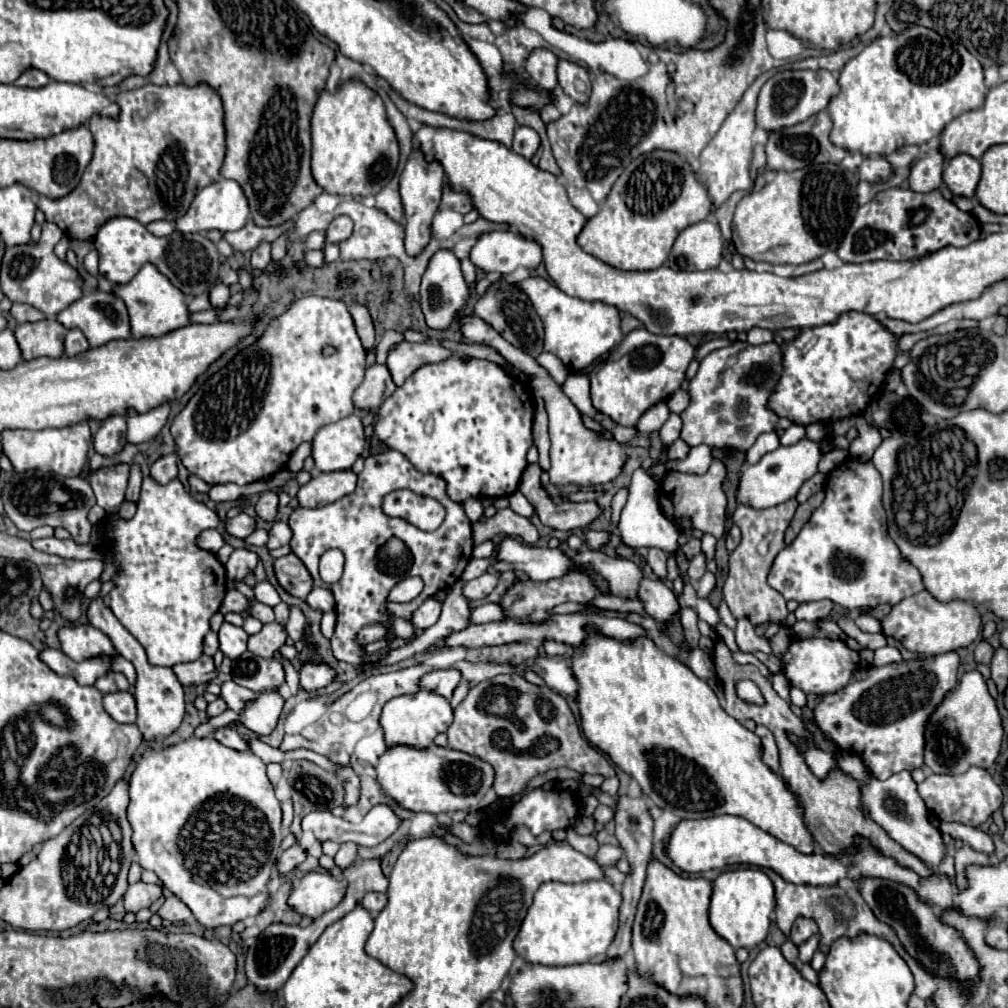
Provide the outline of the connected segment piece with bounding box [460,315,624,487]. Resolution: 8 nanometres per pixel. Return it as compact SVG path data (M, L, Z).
M460 317L462 323L462 333L468 341L472 343L480 343L480 345L488 345L494 351L498 351L508 365L512 365L514 369L518 369L520 373L526 373L530 377L530 391L534 397L542 397L546 403L546 411L550 417L550 461L552 467L548 471L550 481L554 485L602 485L608 483L612 479L618 477L624 459L622 459L622 445L618 445L614 439L612 441L604 441L602 437L596 437L596 433L592 433L590 429L584 429L582 421L580 421L580 411L570 403L570 399L562 393L562 389L554 383L554 379L548 375L548 371L532 357L528 357L524 351L516 349L514 345L510 345L504 337L500 337L500 333L496 333L488 323L480 321L480 317Z

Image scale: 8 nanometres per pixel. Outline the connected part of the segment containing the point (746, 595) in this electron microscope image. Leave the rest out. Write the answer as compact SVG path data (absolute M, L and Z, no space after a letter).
M792 499L792 501L786 501L772 509L748 509L744 505L738 505L738 509L734 511L732 519L742 531L742 541L730 553L730 561L728 561L730 571L728 571L728 577L724 583L724 601L728 603L728 607L736 619L746 617L746 619L750 619L750 623L754 627L764 625L764 623L782 625L784 619L788 617L784 597L780 597L780 593L776 593L766 583L766 575L768 575L768 569L770 569L776 553L786 547L784 531L790 525L790 519L794 517L796 507L798 507L798 503L796 503L796 499Z

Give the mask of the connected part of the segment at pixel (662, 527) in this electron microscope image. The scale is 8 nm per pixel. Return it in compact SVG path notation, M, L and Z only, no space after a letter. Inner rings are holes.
M642 469L634 471L632 481L628 485L628 501L622 509L620 523L618 523L624 545L636 547L636 549L650 549L650 547L658 547L662 551L676 549L676 541L680 533L678 533L678 527L660 511L660 505L656 501L656 487L658 483L650 475L646 475Z

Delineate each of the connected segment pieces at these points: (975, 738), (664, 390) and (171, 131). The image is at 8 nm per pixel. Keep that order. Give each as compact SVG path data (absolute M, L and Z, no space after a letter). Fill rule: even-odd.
M978 671L964 673L956 689L940 703L940 709L930 717L926 729L926 753L924 763L934 773L960 775L970 767L988 769L994 765L1002 743L1002 721L996 709L996 701L990 697L988 687Z
M636 329L622 339L622 343L608 355L608 359L604 363L598 363L590 371L592 405L596 411L608 415L616 425L634 427L644 411L648 411L652 405L656 405L660 401L666 401L676 389L680 389L680 385L686 377L686 369L692 363L692 359L694 359L694 347L684 337L678 337L678 335L664 337L664 335L648 333L646 329Z
M144 85L134 91L124 91L118 95L120 105L120 117L118 119L102 119L92 117L88 123L88 129L94 137L94 157L84 171L84 177L80 185L62 199L48 199L40 195L38 209L44 211L46 221L56 223L66 237L80 239L80 241L92 241L98 233L98 229L114 217L132 217L140 221L142 225L148 225L152 221L176 221L180 219L194 197L210 183L220 181L220 167L224 163L226 155L226 129L224 129L224 111L222 101L208 85L198 87L186 87L186 85ZM150 165L154 169L154 175L158 177L146 177L134 175L134 169Z

